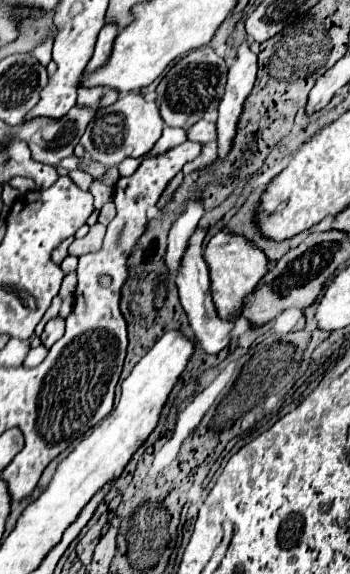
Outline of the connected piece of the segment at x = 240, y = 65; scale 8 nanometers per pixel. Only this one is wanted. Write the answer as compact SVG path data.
M243 42L237 50L235 64L229 68L229 80L225 86L223 100L219 104L219 118L217 118L219 156L229 154L231 150L237 120L241 116L245 98L253 90L255 76L257 76L257 56L249 50L247 42Z

